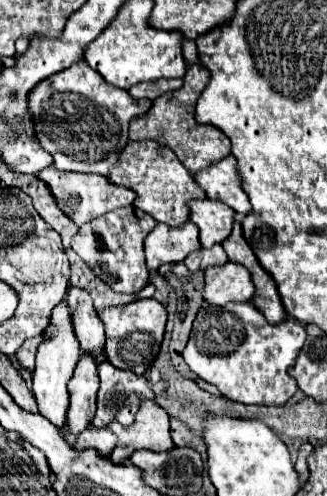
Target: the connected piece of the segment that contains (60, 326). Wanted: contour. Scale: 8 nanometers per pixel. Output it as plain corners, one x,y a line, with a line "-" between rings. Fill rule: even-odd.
65,299
55,307
55,311
51,315
51,323
45,331
51,339
45,341
37,351
37,363
35,363
35,373
33,373
33,395
37,399
39,413
45,419
49,419
59,429
59,433
65,433
65,429
67,429
65,427
67,425
67,409
69,409
67,381
71,379
73,369
77,365
77,359
81,357
81,347
79,347
77,339
73,339
69,307
67,307

